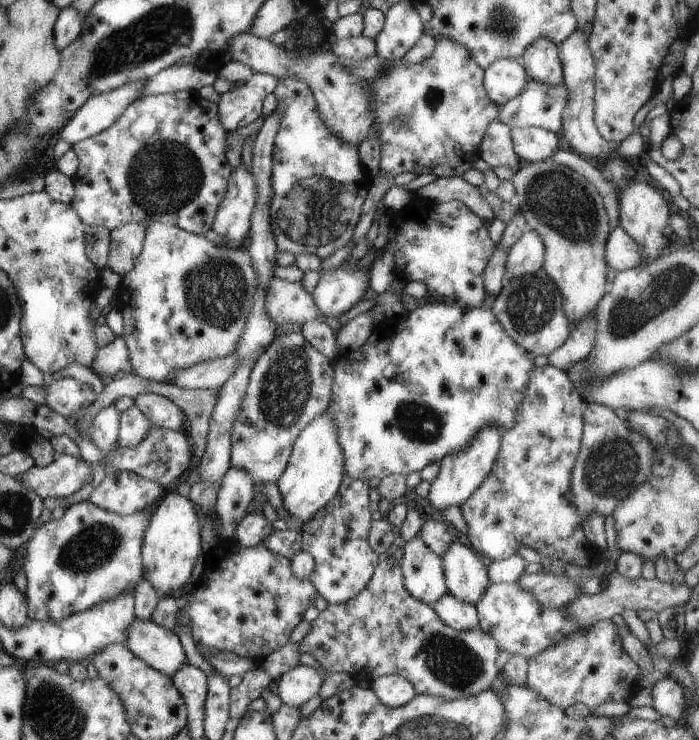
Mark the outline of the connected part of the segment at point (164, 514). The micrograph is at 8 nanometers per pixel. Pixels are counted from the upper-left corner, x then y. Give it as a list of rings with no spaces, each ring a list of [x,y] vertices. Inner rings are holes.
[[[173,488],[166,490],[152,508],[150,522],[142,539],[141,561],[146,579],[163,598],[169,590],[181,590],[188,579],[200,548],[201,524],[193,503]]]

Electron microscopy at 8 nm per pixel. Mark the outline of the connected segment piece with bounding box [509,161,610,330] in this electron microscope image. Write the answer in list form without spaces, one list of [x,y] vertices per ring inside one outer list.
[[[546,161],[521,163],[518,170],[509,179],[514,187],[514,196],[510,201],[517,206],[526,219],[528,230],[534,231],[544,243],[544,258],[542,268],[556,283],[562,297],[562,312],[567,318],[571,330],[579,322],[591,317],[596,310],[599,300],[606,294],[608,285],[606,280],[607,262],[604,247],[610,228],[608,218],[602,206],[602,199],[592,184],[589,184],[579,174],[567,167]]]

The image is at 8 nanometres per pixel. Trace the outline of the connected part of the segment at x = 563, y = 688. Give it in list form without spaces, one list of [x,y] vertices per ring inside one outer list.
[[[608,619],[595,622],[583,633],[572,635],[556,646],[529,658],[525,680],[529,690],[561,711],[574,703],[584,704],[591,710],[605,702],[627,702],[639,690],[636,684],[638,674],[641,674],[640,670],[635,662],[622,651],[622,644],[616,635],[616,626]]]

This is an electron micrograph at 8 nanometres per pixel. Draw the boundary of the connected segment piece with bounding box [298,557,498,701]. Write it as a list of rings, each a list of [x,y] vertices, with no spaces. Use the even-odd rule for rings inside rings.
[[[393,557],[378,562],[366,586],[356,596],[346,602],[325,606],[325,610],[311,622],[310,630],[298,646],[300,654],[311,655],[328,675],[345,672],[364,690],[375,678],[396,675],[407,680],[417,695],[425,694],[445,701],[457,701],[490,689],[498,673],[495,666],[498,647],[493,638],[478,628],[457,631],[446,626],[431,605],[416,600],[405,589],[400,562]]]

